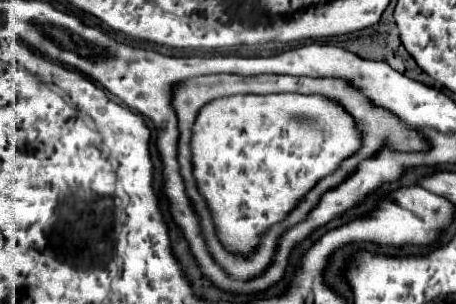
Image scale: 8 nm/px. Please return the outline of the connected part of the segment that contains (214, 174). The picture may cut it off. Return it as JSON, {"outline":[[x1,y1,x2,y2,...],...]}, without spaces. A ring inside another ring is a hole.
{"outline":[[277,93,277,95,229,95,229,97,219,97,219,99,213,99,211,103,207,103,197,113,197,119,195,119,193,127,191,127,191,163,195,167,197,187,199,187,201,195,205,197,205,201,207,201,207,205,211,209,213,227,215,227,215,233,217,233,221,245,231,255,251,257,257,251,257,247,261,245,261,239,265,237,269,227,273,223,283,221,287,217,287,213,291,209,295,209,295,205,305,197,305,193,309,193,323,177,327,177,333,171,337,171,341,161,349,159,353,155,353,151,357,151,359,147,361,147,361,131,359,131,355,119,351,119,351,115,347,115,347,111,343,111,343,107,337,107,337,103,331,103,331,99,323,99,321,95,291,95,291,93]]}

